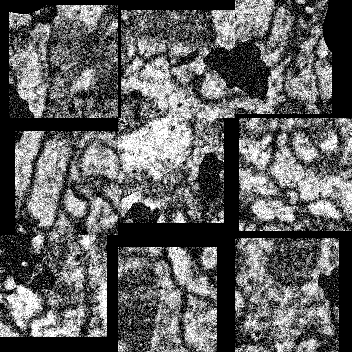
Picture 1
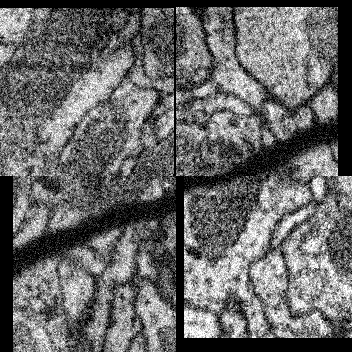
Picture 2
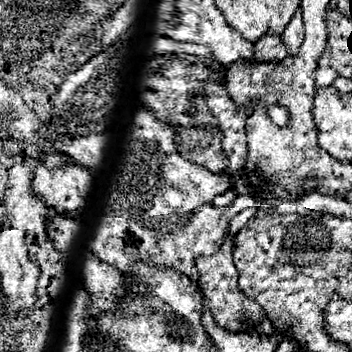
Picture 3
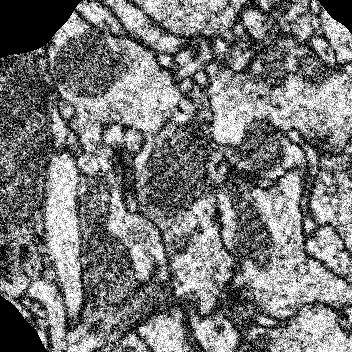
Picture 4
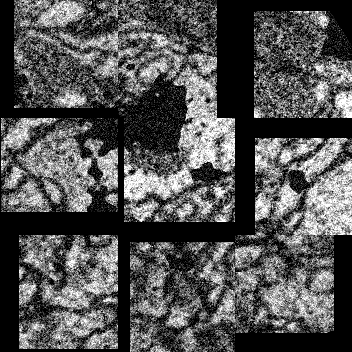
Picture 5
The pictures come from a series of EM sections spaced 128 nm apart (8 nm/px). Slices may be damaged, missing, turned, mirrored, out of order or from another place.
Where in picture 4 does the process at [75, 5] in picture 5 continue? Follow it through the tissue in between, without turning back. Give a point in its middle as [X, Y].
[47, 292]

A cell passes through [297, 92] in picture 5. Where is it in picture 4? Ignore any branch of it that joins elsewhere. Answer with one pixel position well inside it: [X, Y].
[107, 79]

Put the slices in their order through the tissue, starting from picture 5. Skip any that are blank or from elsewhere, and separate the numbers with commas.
5, 4, 2, 3, 1

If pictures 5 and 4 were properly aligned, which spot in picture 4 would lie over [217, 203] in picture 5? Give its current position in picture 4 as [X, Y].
[222, 103]

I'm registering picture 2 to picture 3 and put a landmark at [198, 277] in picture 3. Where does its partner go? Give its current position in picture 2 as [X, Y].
[249, 282]

